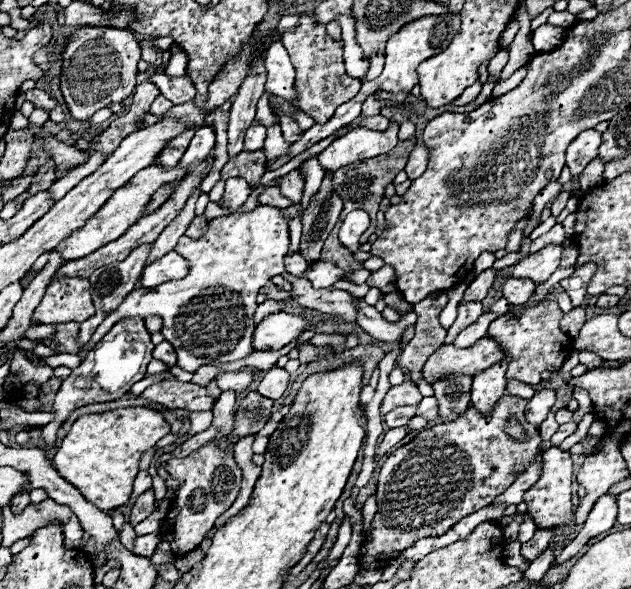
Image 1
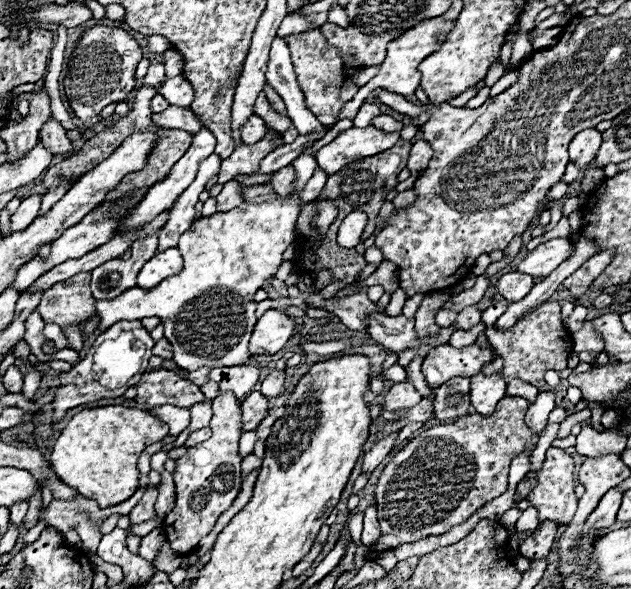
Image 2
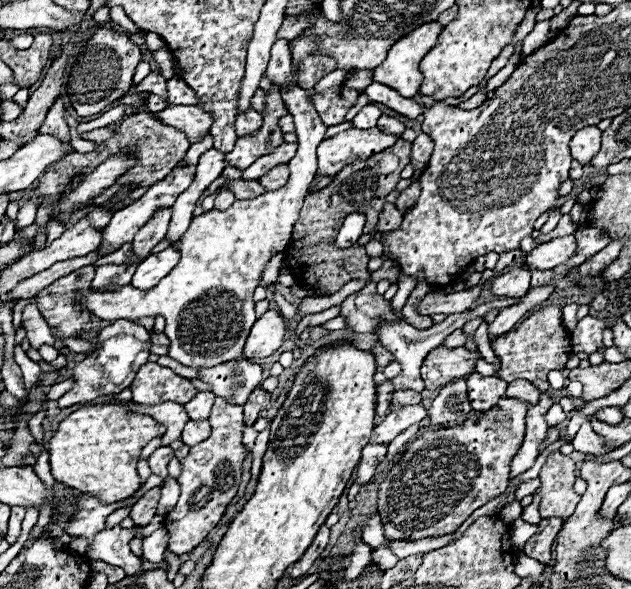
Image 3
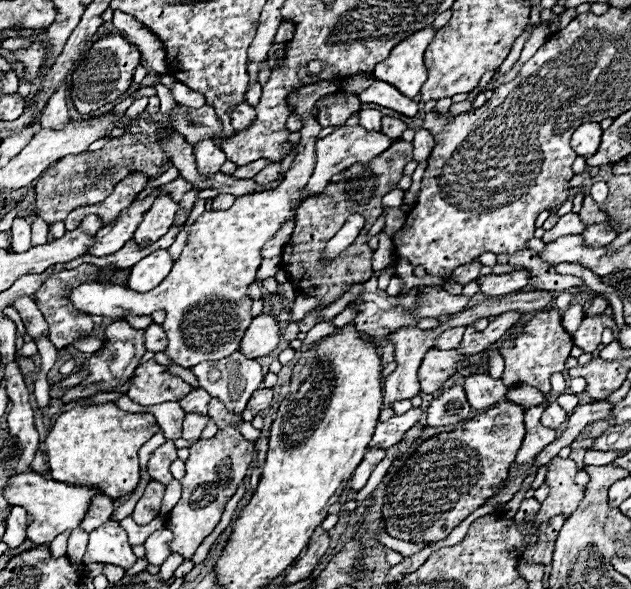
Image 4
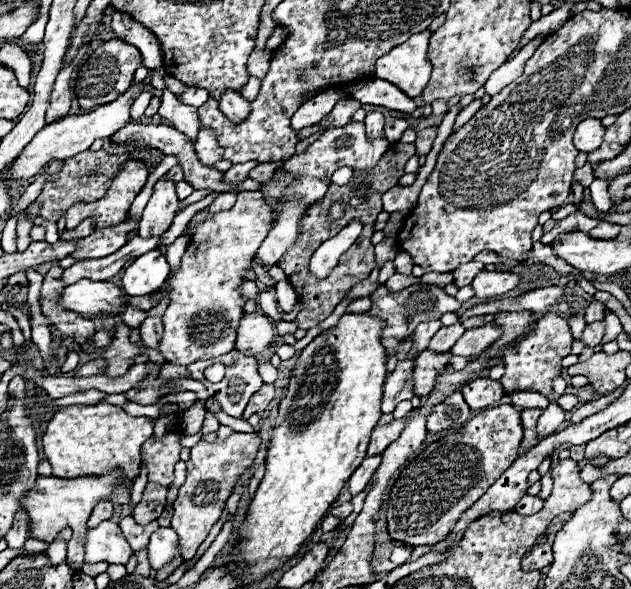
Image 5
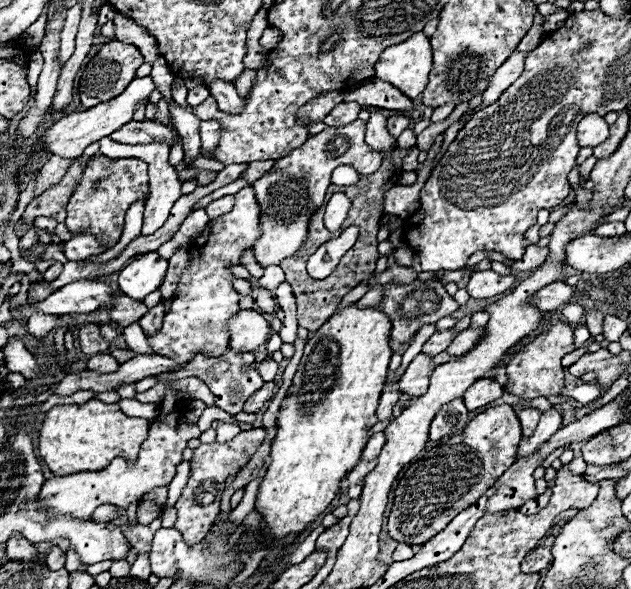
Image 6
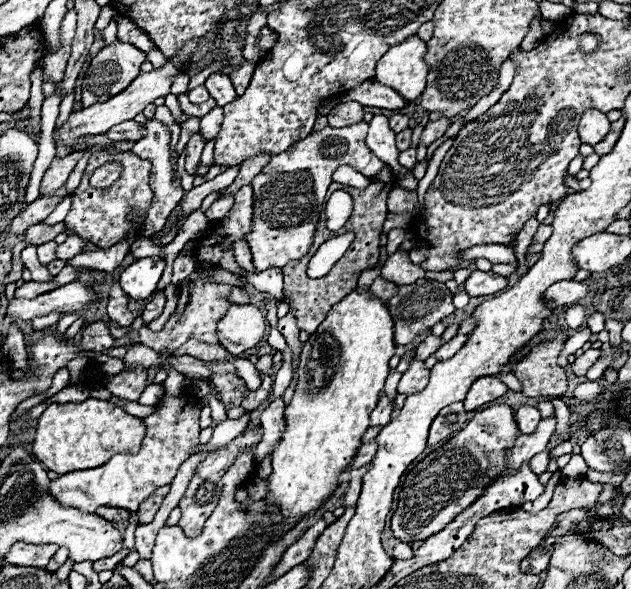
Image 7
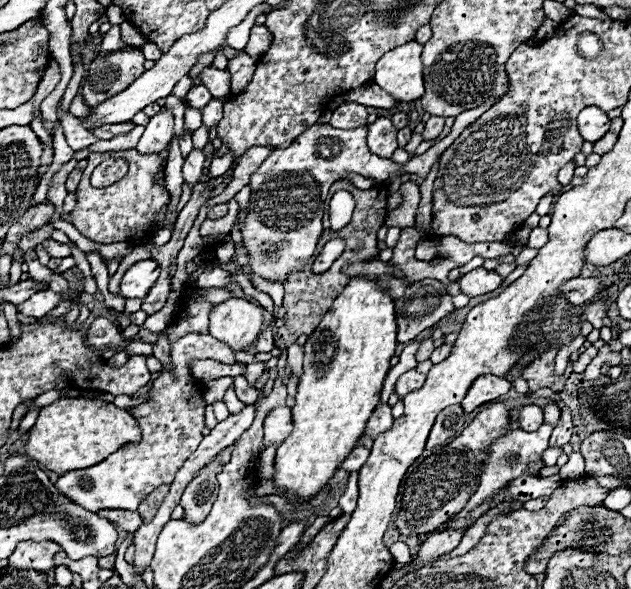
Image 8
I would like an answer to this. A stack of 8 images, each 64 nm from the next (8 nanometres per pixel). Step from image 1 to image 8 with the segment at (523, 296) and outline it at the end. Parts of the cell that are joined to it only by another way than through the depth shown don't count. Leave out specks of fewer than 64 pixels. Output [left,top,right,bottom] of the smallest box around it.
[460,268,502,298]

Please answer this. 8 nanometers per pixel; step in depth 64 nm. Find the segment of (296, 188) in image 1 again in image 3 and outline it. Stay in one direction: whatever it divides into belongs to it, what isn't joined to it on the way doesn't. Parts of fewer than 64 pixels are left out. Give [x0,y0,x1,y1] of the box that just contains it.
[260,164,290,190]

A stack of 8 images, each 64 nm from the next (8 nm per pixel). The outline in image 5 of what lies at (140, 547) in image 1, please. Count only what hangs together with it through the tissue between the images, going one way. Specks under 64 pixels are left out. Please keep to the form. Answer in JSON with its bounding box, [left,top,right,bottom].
[148,528,180,570]

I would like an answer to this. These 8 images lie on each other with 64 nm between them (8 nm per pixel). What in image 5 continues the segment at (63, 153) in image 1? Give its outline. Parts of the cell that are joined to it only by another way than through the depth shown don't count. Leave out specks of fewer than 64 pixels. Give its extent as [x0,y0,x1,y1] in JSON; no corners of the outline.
[46,44,88,124]

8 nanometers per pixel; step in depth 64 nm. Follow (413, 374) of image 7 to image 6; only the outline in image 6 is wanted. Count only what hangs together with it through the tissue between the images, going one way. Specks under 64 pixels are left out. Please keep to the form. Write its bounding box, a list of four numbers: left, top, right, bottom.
[400,354,436,396]

